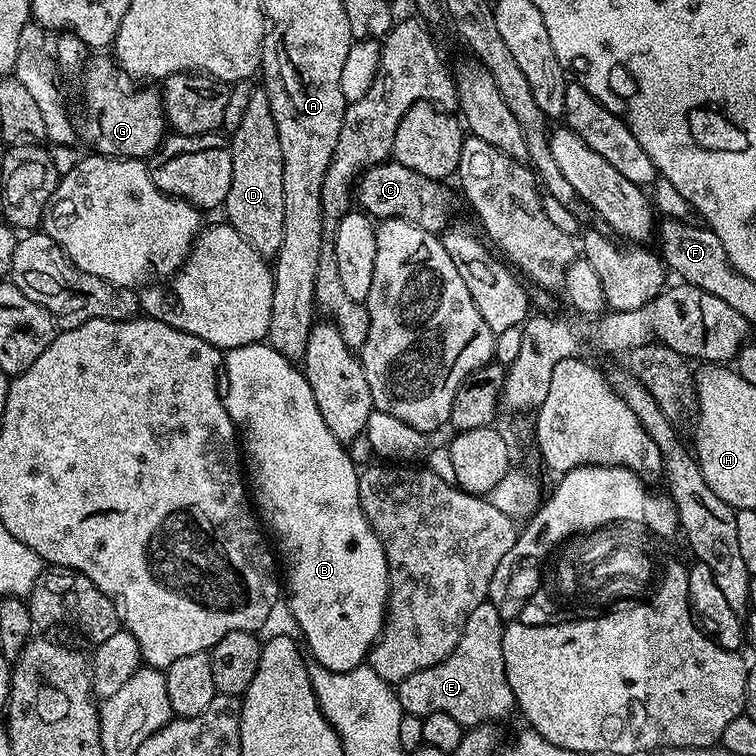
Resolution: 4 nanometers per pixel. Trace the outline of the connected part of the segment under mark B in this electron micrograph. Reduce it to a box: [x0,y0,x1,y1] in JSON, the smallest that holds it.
[222,342,388,672]

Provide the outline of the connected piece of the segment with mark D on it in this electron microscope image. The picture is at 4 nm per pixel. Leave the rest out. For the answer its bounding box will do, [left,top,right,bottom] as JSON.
[222,90,286,258]

